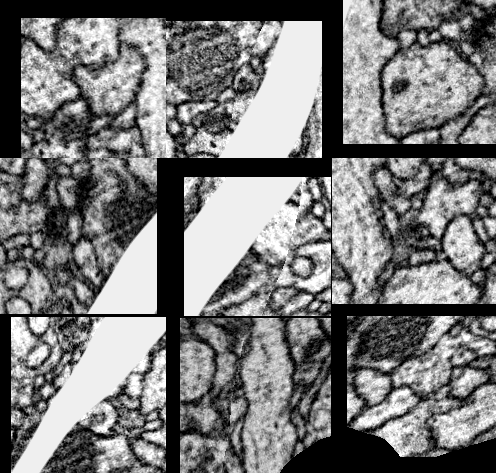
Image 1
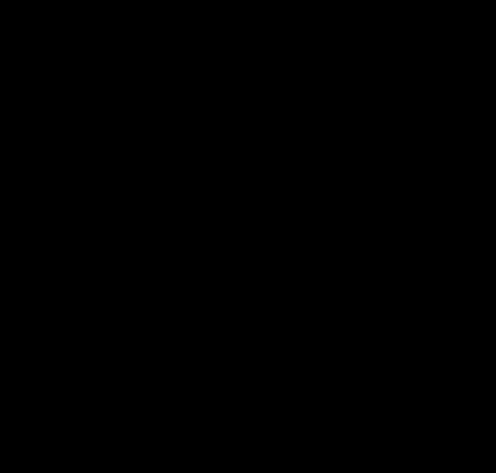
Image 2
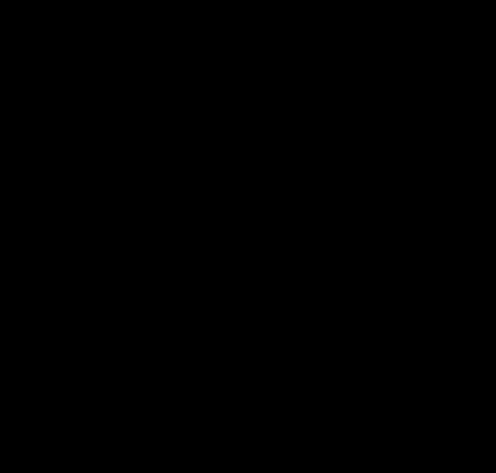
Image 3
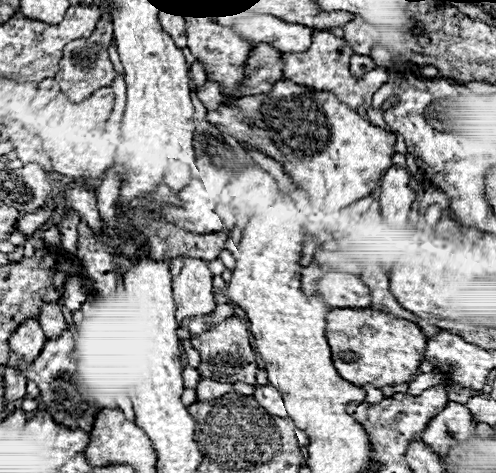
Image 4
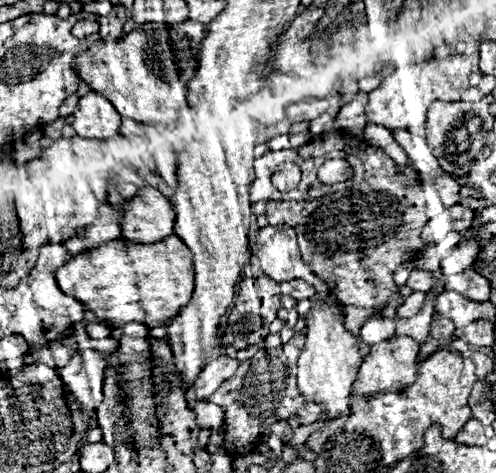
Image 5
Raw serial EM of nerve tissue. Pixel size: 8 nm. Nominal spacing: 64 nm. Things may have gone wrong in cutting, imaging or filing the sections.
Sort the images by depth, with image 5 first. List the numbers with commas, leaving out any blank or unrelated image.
5, 1, 4

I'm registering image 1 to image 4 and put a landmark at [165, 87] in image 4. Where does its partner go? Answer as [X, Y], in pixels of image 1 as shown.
[276, 412]

